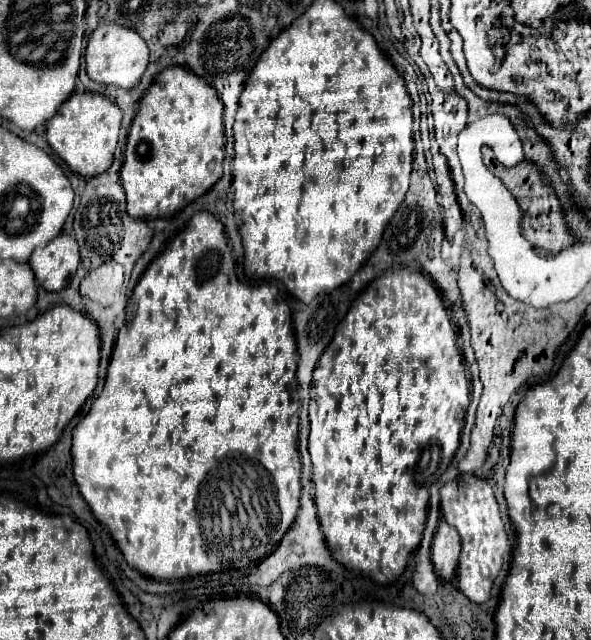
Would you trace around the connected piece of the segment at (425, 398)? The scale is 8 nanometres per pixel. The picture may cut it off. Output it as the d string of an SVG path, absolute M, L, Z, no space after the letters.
M395 269L389 273L383 273L383 277L369 283L361 295L351 305L349 313L337 327L337 333L321 355L321 361L317 363L317 369L313 371L313 383L311 383L311 405L309 405L309 417L311 417L311 431L309 431L309 455L313 463L313 485L315 485L315 505L321 529L327 539L327 547L335 561L345 565L347 569L353 567L353 571L361 571L367 577L371 577L375 583L387 585L403 575L407 569L409 557L413 549L419 547L421 535L425 529L427 519L427 503L429 503L429 487L443 475L445 467L451 463L457 447L459 447L459 433L463 429L463 415L469 405L469 379L465 373L463 357L459 351L459 345L455 343L457 329L451 323L449 309L443 303L441 293L419 271L409 269Z

